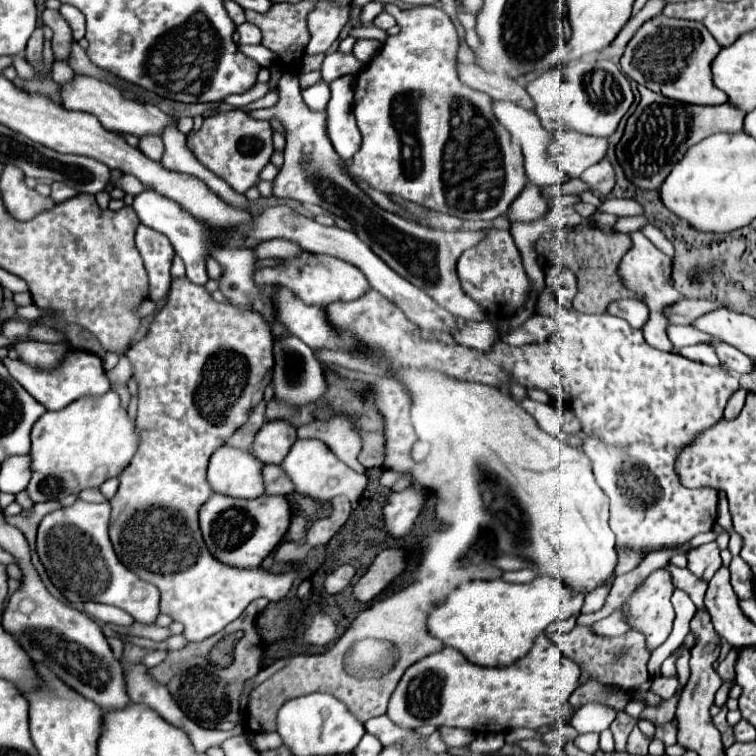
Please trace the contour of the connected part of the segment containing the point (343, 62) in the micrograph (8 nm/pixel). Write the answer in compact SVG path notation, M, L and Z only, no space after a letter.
M331 52L325 56L323 66L321 66L321 76L329 84L339 76L345 74L357 74L361 72L363 62L357 60L353 54L343 54L343 52Z

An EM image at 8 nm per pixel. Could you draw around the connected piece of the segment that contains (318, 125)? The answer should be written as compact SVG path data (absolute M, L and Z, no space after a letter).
M283 74L277 82L279 100L273 108L253 110L249 112L253 118L261 120L279 120L285 128L287 146L285 146L285 164L279 176L273 182L273 196L277 198L293 198L303 204L317 204L329 210L335 216L349 220L357 236L369 244L369 248L385 260L399 276L427 292L439 306L453 312L457 318L481 322L487 320L487 312L473 302L467 294L463 294L455 264L465 248L475 246L485 234L479 232L443 232L425 228L421 224L409 222L389 210L377 206L345 172L343 160L333 150L333 144L325 132L325 110L313 112L301 98L301 88L295 84L295 76Z

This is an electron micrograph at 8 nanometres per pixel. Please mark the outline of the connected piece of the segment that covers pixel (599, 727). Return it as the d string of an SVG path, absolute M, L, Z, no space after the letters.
M591 702L581 706L575 716L571 718L571 726L583 734L583 732L603 732L609 728L609 724L615 720L617 710L599 702Z

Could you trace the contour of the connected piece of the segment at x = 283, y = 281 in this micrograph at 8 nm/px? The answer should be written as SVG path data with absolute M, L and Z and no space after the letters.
M299 252L295 258L283 258L279 266L267 266L259 268L253 276L253 282L257 286L283 286L289 288L293 294L297 294L299 300L303 300L309 306L329 306L331 302L349 302L361 298L365 292L369 292L369 280L365 280L365 274L335 256L321 256L313 252Z

